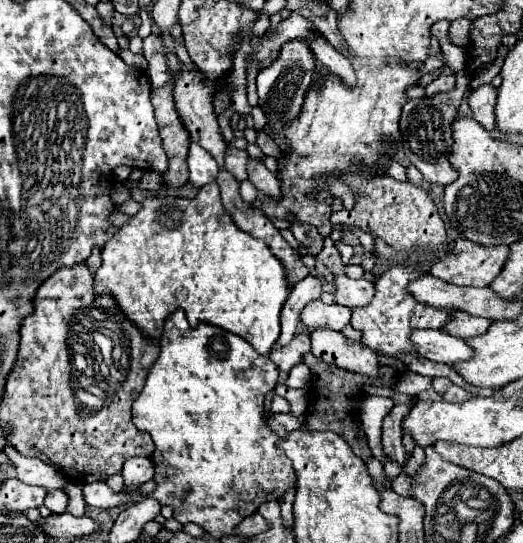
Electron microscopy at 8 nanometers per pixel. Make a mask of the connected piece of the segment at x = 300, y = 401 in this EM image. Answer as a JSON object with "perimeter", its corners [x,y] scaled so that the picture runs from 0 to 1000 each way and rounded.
{"perimeter":[[[528,709],[524,724],[551,735],[551,742],[554,742],[554,750],[558,750],[554,761],[558,761],[562,768],[570,768],[570,772],[577,775],[577,786],[581,786],[581,761],[585,761],[585,750],[589,750],[585,720],[577,720],[577,716],[554,716],[554,713],[547,713],[547,709]]]}

